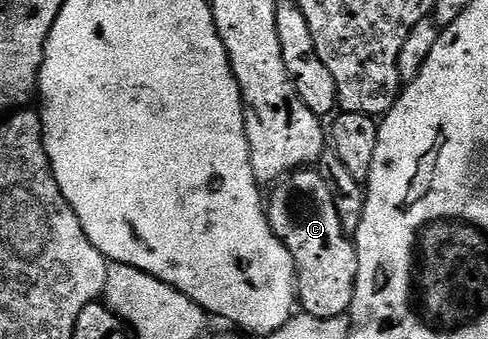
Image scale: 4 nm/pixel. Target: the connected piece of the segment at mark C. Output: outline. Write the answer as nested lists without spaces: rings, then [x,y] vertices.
[[[307,167],[282,178],[273,186],[274,194],[269,194],[264,208],[272,231],[282,241],[282,246],[290,252],[294,261],[296,278],[296,301],[302,304],[301,312],[308,316],[328,320],[341,317],[349,310],[350,300],[354,298],[354,270],[358,268],[358,259],[354,251],[354,242],[348,231],[336,215],[336,203],[332,203],[332,191],[328,191],[324,179],[320,179],[317,168]]]

